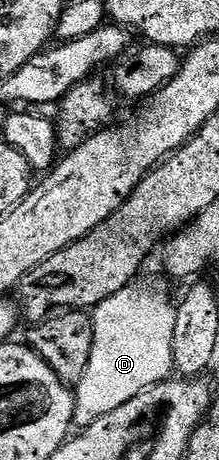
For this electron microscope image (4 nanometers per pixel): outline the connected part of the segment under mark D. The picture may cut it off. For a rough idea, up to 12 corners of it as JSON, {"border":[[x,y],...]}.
{"border":[[133,283],[91,313],[89,428],[173,375],[176,304]]}

